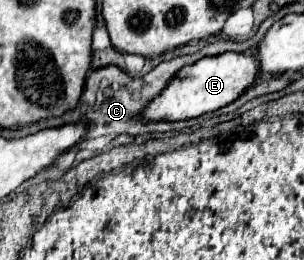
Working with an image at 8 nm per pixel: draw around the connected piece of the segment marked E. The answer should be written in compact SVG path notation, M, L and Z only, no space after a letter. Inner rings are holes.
M228 52L222 56L210 56L198 60L194 66L184 66L178 72L178 78L154 98L154 102L146 104L146 110L142 110L140 120L142 122L178 122L178 120L188 120L196 118L206 112L214 112L230 102L234 102L246 88L248 84L256 78L258 74L258 60L254 54L238 54L238 52Z

